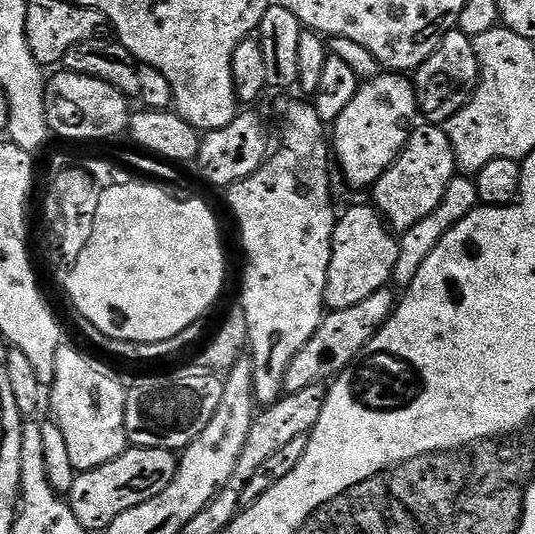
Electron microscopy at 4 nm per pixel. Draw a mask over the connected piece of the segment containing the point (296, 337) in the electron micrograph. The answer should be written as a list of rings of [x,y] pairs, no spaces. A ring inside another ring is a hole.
[[[281,101],[277,105],[277,117],[281,120],[281,145],[285,149],[274,148],[266,157],[265,162],[247,179],[228,186],[229,209],[237,220],[237,229],[241,232],[241,245],[245,248],[245,261],[249,266],[245,269],[245,290],[241,293],[240,308],[247,315],[247,331],[249,332],[248,356],[253,363],[253,400],[258,406],[271,405],[285,393],[285,376],[287,367],[291,367],[291,359],[307,347],[311,335],[321,325],[321,319],[326,312],[325,288],[327,287],[327,271],[331,267],[331,247],[333,246],[333,232],[337,226],[338,210],[333,210],[333,189],[329,186],[329,161],[331,165],[331,137],[327,132],[327,122],[319,119],[319,111],[308,101]]]

